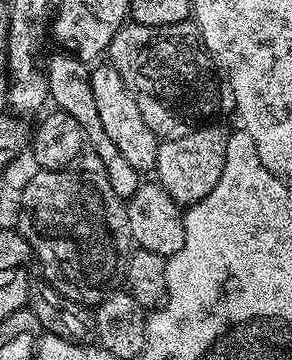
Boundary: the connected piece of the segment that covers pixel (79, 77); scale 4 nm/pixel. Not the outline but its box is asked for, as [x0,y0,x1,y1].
[46,51,142,199]

